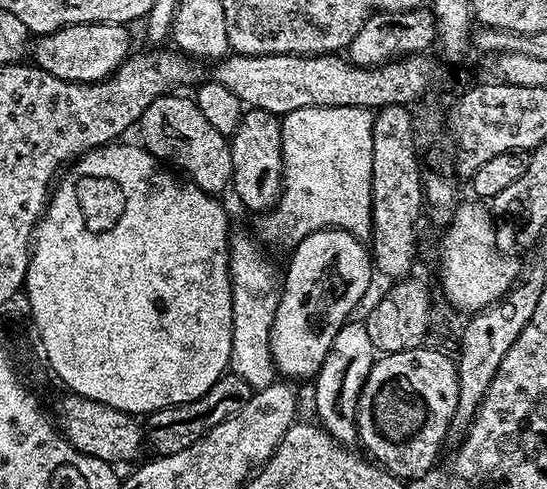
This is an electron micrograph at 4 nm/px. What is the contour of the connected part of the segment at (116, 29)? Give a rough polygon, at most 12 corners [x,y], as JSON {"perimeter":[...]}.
{"perimeter":[[123,23],[36,36],[31,59],[72,83],[98,83],[131,54]]}

